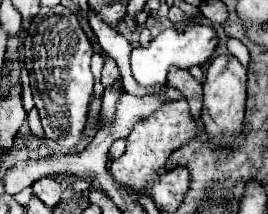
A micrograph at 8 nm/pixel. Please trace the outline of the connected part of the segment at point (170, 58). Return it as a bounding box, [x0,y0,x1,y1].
[131,25,219,87]

